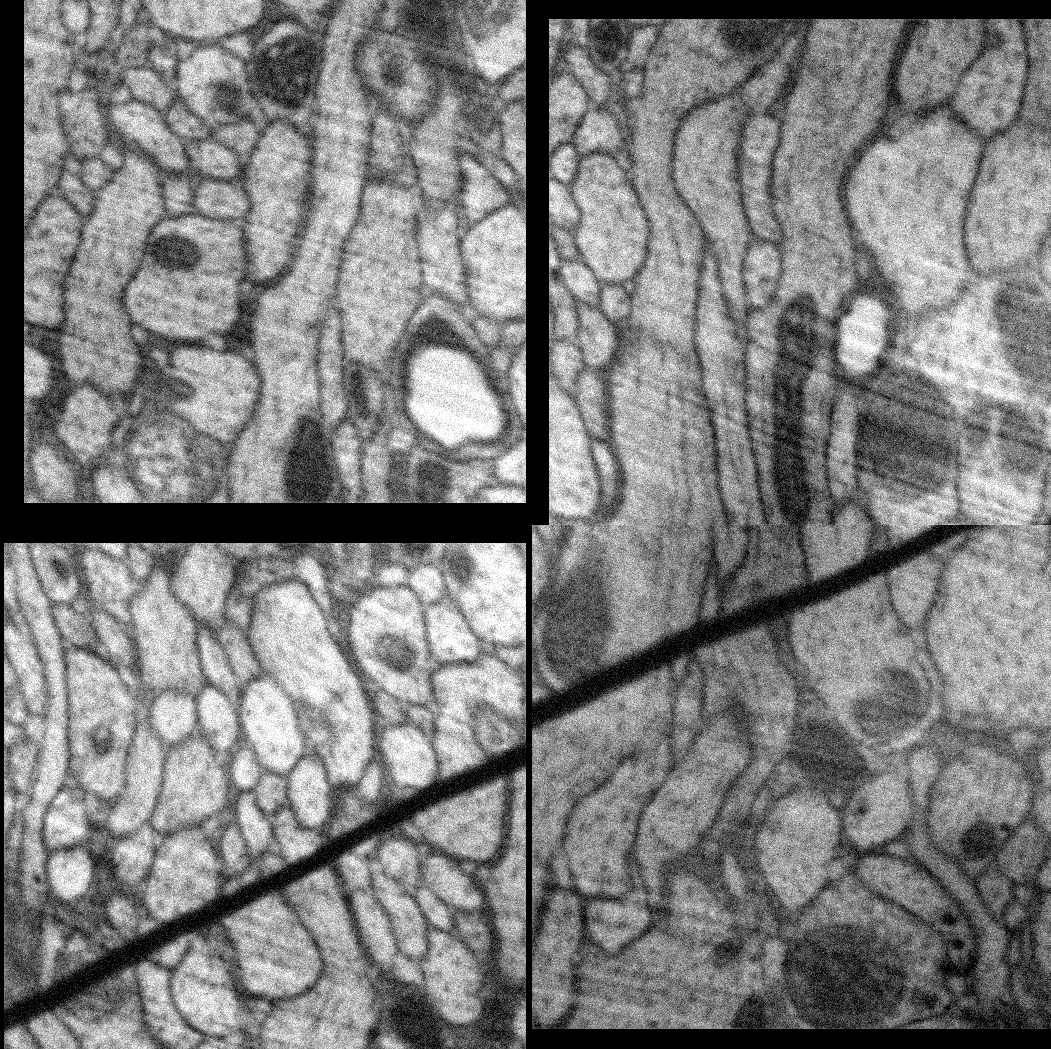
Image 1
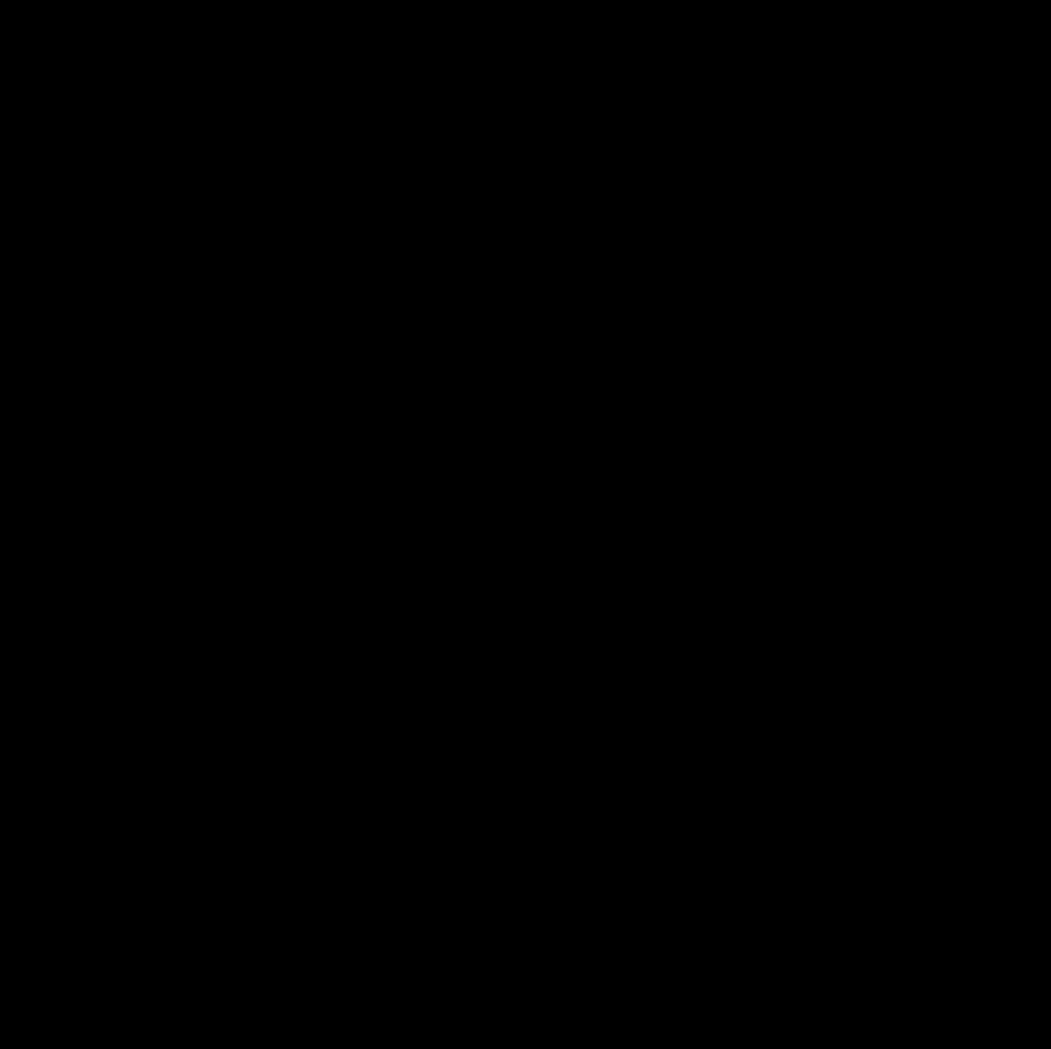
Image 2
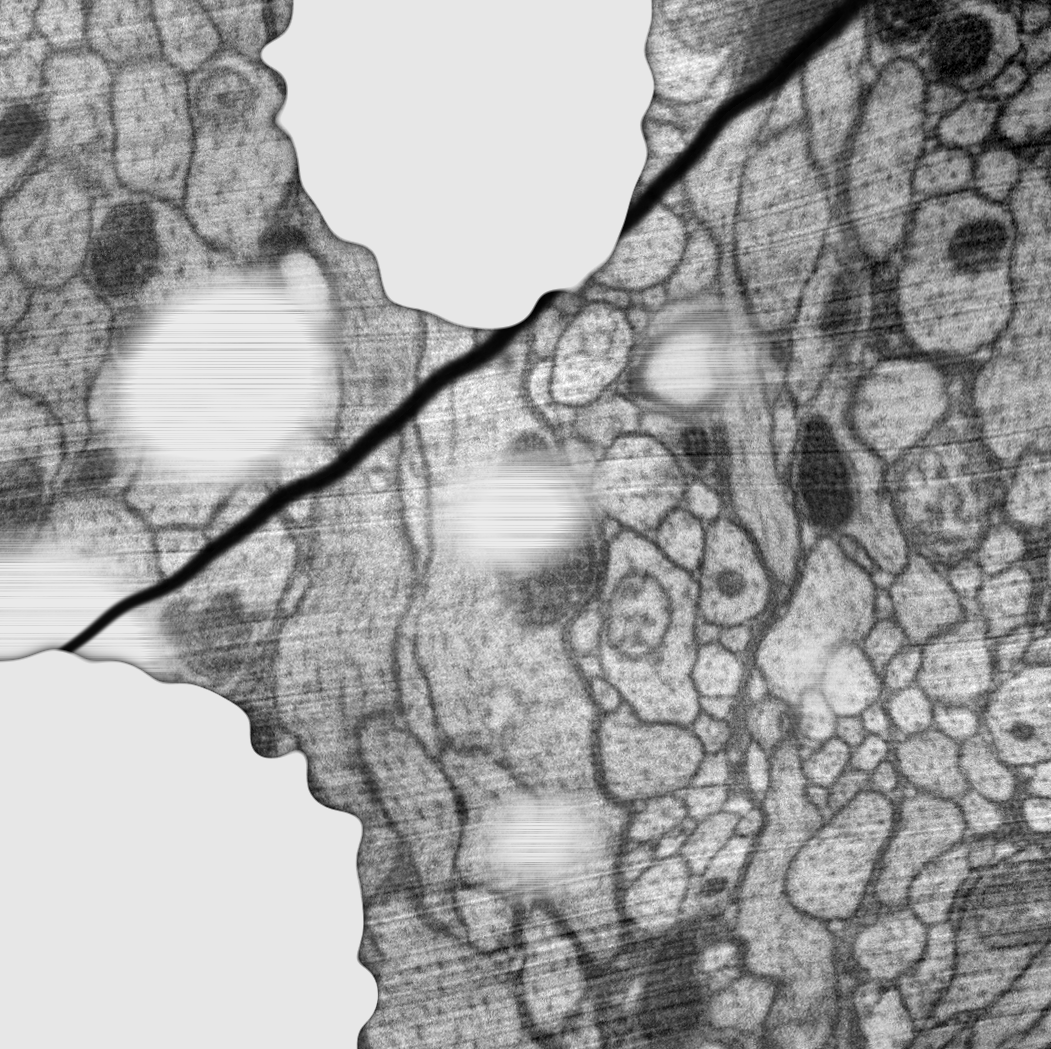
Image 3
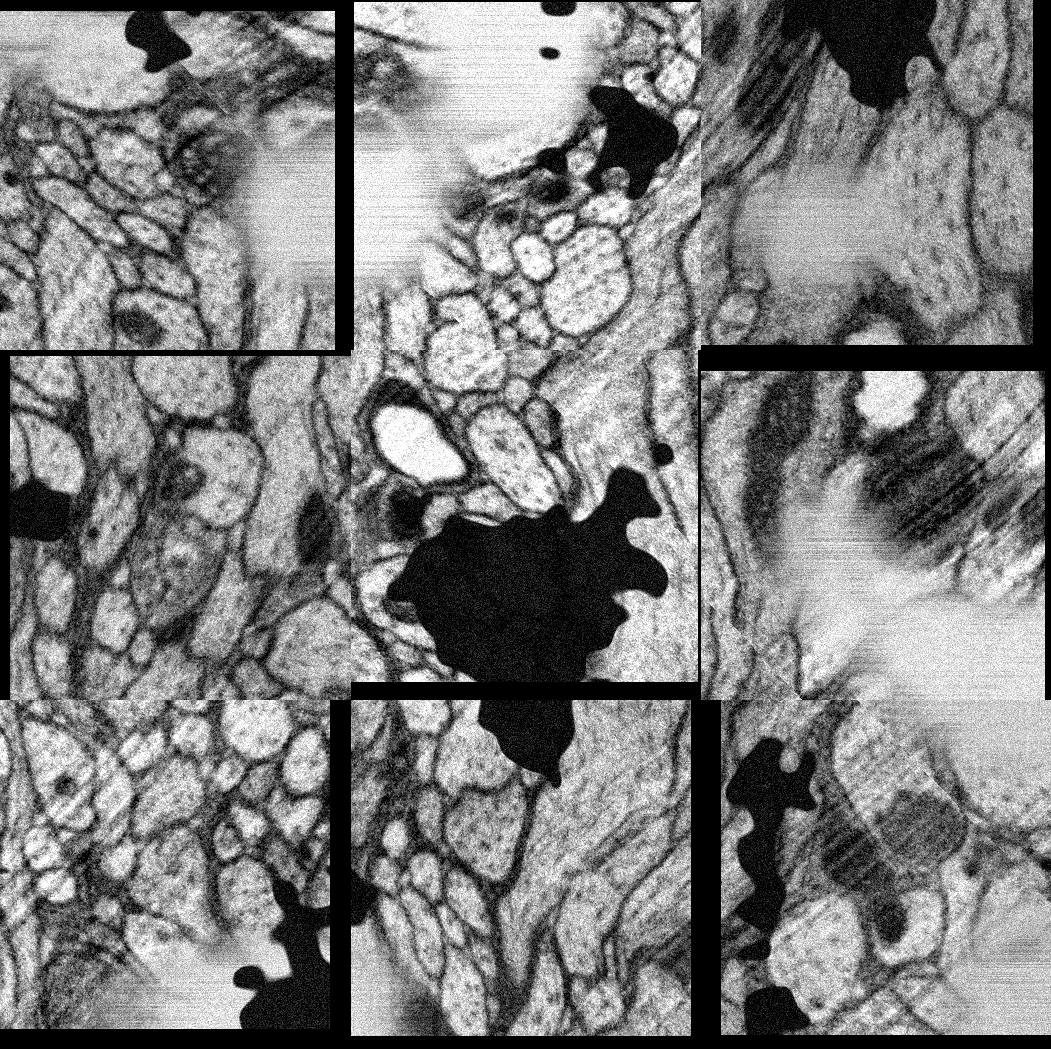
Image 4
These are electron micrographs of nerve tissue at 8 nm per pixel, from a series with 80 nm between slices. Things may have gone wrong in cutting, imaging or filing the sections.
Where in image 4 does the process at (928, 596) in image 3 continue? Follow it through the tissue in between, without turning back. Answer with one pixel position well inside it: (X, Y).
(232, 601)

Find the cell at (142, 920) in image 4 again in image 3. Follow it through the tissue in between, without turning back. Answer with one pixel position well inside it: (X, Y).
(930, 896)

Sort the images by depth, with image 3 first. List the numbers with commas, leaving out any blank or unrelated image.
3, 1, 4

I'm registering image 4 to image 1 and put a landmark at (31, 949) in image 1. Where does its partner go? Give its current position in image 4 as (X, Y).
(22, 948)

